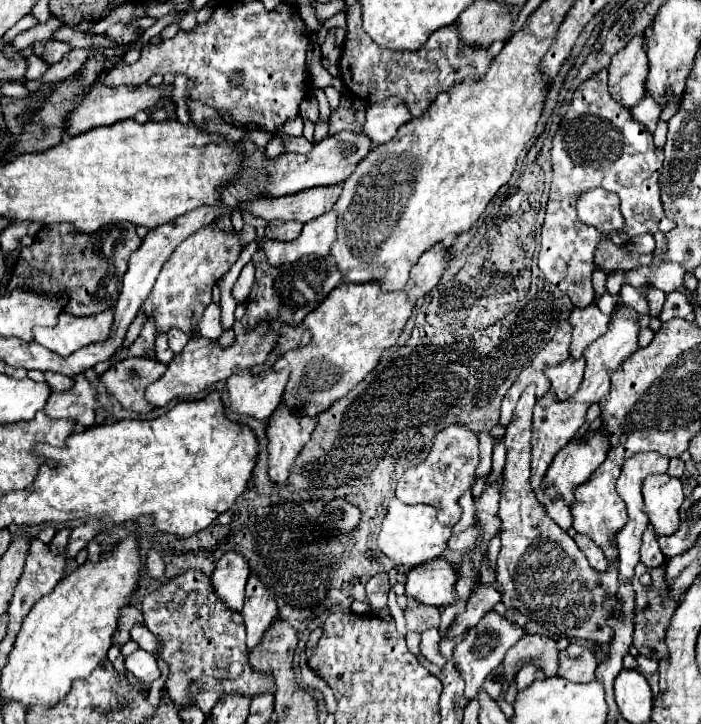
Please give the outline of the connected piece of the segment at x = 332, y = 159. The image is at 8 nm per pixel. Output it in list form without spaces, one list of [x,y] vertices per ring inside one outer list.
[[[342,131],[314,145],[314,149],[308,155],[282,153],[270,161],[270,177],[266,181],[266,193],[272,197],[282,197],[282,195],[292,195],[292,193],[310,189],[310,187],[342,183],[352,175],[360,159],[364,159],[370,151],[372,151],[372,141],[364,133]]]

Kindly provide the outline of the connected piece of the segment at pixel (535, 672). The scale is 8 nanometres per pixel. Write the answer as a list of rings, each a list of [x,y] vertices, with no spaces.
[[[524,665],[520,671],[518,671],[518,675],[516,675],[516,685],[518,685],[518,689],[522,691],[522,689],[526,689],[532,681],[536,681],[540,677],[540,669],[538,667],[534,667],[534,665]]]

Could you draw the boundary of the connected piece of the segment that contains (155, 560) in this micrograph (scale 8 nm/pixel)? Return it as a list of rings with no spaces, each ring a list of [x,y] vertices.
[[[151,549],[148,552],[145,564],[147,576],[156,580],[162,577],[162,571],[164,571],[165,566],[163,565],[164,563],[157,551]]]

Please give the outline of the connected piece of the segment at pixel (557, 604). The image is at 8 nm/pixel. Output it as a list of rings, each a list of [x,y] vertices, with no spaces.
[[[528,385],[520,395],[512,423],[506,427],[504,435],[506,467],[502,473],[498,511],[502,521],[502,549],[496,563],[496,581],[500,583],[502,603],[528,617],[528,633],[608,643],[612,639],[612,629],[606,621],[614,611],[620,613],[620,601],[614,595],[604,595],[602,573],[588,565],[588,559],[576,547],[574,539],[566,531],[560,531],[530,489],[534,403],[534,385]]]

